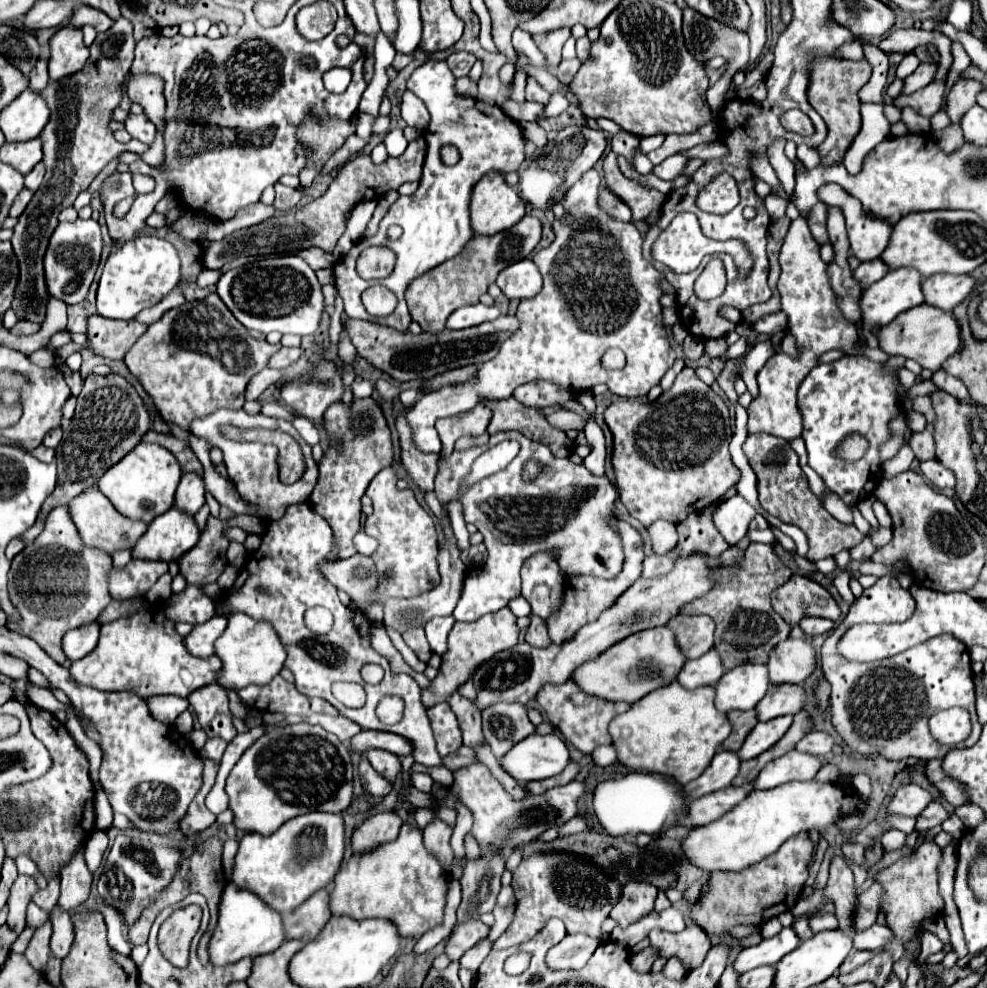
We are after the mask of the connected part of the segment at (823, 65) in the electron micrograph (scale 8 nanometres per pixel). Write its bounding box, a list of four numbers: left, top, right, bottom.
[808,58,872,166]

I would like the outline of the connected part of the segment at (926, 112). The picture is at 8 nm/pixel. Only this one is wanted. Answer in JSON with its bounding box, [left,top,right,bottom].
[894,80,946,116]

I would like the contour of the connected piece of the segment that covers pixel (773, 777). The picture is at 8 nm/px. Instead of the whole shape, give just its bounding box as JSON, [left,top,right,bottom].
[754,750,822,790]

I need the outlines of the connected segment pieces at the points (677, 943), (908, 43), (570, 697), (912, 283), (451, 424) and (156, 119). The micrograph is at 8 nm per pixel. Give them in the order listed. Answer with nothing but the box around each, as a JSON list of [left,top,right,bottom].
[[648,924,712,970],[880,27,953,80],[536,680,630,754],[860,268,924,348],[436,406,490,458],[126,74,166,134]]

